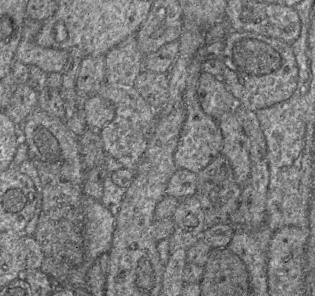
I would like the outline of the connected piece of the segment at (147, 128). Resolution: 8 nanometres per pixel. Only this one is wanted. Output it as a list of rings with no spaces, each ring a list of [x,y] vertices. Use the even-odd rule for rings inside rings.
[[[104,81],[97,94],[110,101],[115,109],[113,119],[100,130],[105,153],[114,157],[123,167],[135,171],[152,135],[158,118],[157,111],[143,99],[134,86],[119,87]]]

